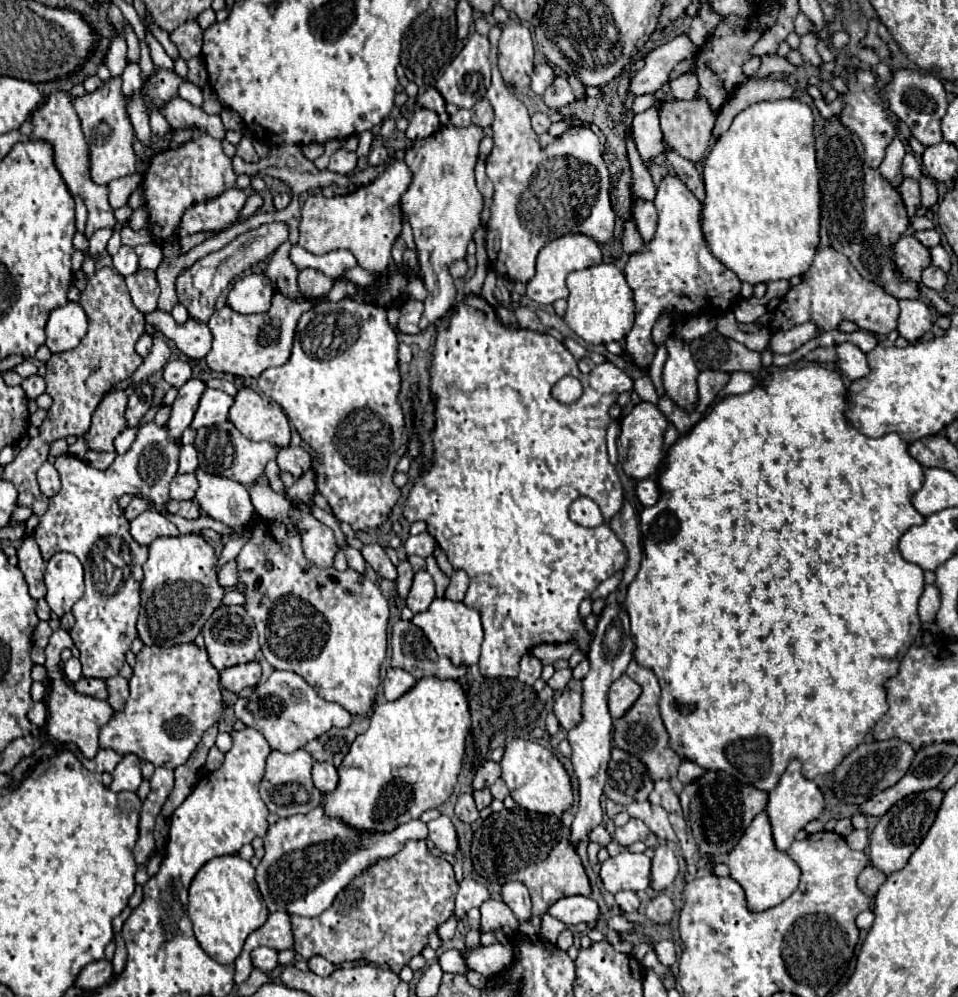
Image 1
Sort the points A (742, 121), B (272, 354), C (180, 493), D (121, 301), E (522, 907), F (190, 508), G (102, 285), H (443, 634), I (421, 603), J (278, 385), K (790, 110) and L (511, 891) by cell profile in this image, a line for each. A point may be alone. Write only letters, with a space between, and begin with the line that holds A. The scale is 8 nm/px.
A K
B
C
D G
E L
F
H
I
J

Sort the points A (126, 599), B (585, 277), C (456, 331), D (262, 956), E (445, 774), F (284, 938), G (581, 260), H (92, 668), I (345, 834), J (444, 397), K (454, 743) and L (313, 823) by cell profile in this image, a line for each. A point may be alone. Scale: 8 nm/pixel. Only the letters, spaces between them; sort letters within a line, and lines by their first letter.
A H
B
C J
D
E K
F
G
I L

